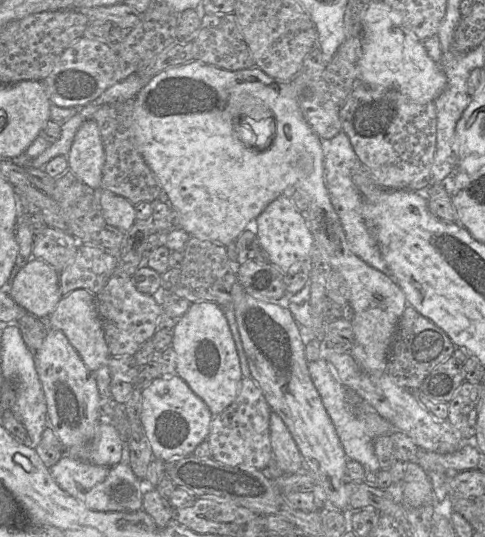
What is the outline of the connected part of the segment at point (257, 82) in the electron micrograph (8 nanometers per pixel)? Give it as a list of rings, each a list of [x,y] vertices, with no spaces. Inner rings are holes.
[[[192,60],[188,63],[166,69],[153,76],[135,95],[134,99],[134,139],[136,146],[157,179],[162,192],[167,195],[170,203],[176,208],[179,215],[179,227],[186,231],[190,237],[197,237],[200,240],[206,240],[213,244],[226,247],[230,243],[236,241],[239,235],[246,230],[248,223],[251,220],[255,220],[270,202],[280,195],[283,195],[286,188],[295,187],[296,189],[301,189],[308,195],[309,206],[307,212],[310,220],[310,231],[312,231],[313,243],[316,243],[321,247],[331,268],[341,274],[349,289],[349,303],[354,310],[354,317],[352,320],[353,345],[350,353],[363,371],[371,374],[385,373],[387,350],[396,325],[408,303],[402,289],[390,275],[386,275],[365,263],[351,251],[340,219],[331,203],[326,187],[324,154],[321,139],[304,119],[290,82],[275,80],[256,66],[249,69],[229,71],[204,63],[200,60]],[[243,118],[271,120],[268,121],[269,125],[271,125],[271,139],[267,146],[262,147],[261,149],[250,146],[251,140],[248,138],[248,123],[243,123],[241,121]]]

